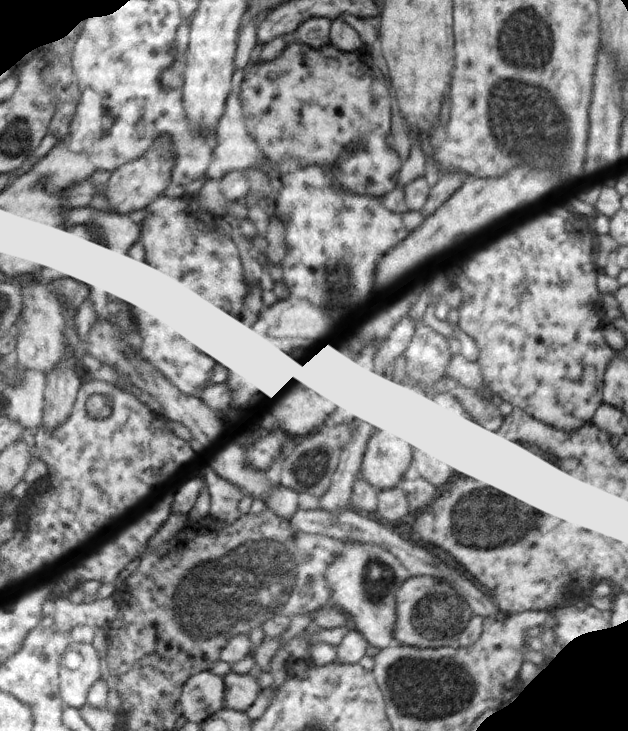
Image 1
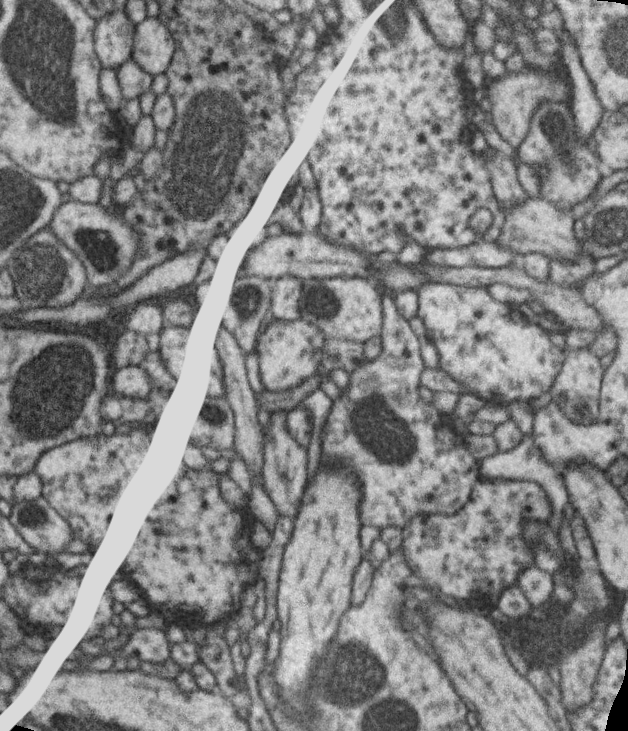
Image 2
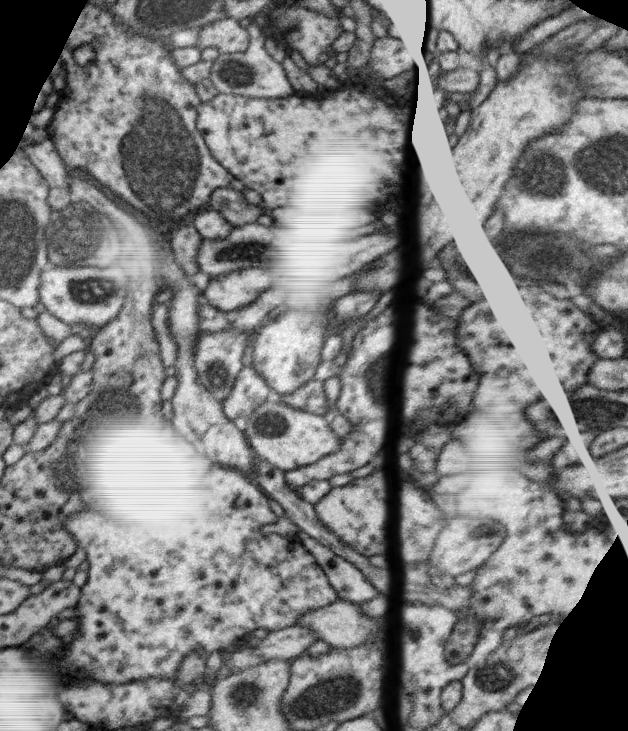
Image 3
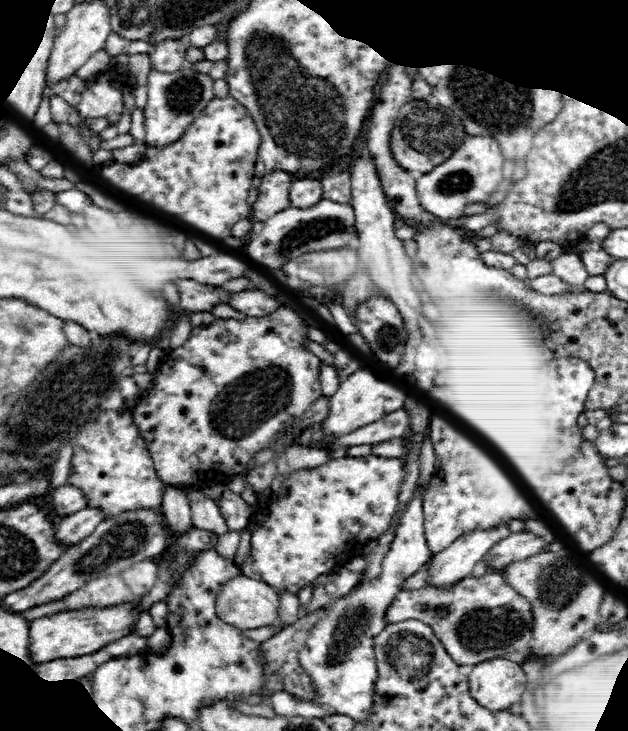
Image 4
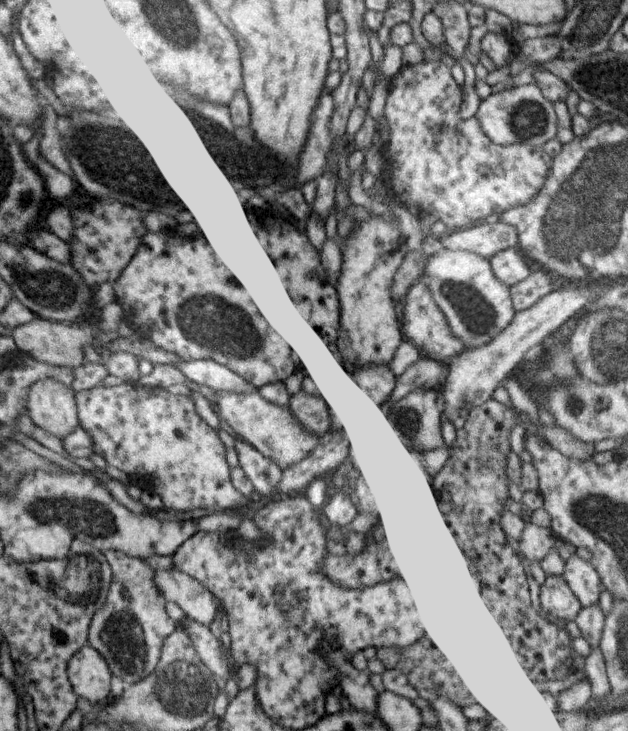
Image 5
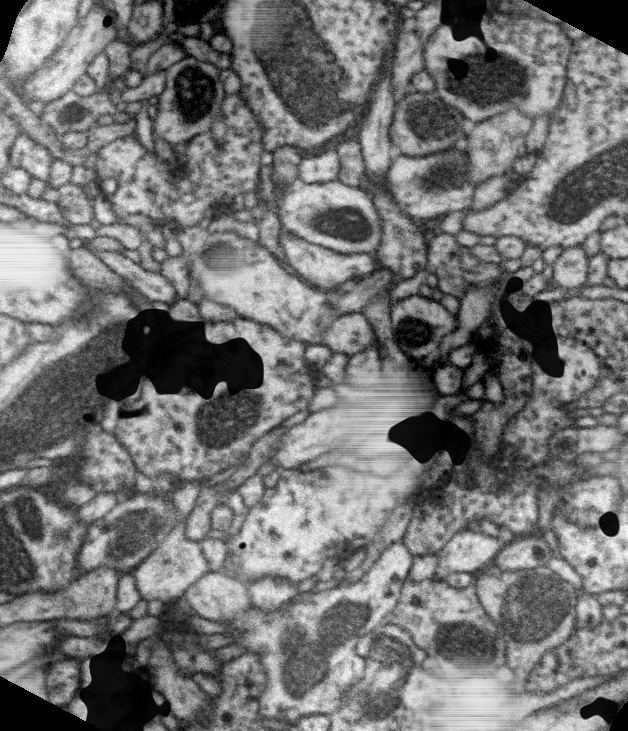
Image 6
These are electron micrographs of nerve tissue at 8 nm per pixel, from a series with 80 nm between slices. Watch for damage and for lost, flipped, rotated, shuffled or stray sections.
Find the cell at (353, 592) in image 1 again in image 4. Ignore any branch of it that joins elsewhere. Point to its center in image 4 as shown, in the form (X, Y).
(471, 175)

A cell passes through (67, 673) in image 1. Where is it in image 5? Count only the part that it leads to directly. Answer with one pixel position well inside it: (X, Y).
(401, 718)

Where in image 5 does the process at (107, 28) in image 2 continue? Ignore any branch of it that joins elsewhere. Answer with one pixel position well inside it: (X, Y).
(579, 575)

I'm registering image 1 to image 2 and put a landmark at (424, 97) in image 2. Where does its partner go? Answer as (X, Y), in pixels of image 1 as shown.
(67, 538)

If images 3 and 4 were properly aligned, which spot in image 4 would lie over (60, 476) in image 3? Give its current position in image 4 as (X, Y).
(566, 330)

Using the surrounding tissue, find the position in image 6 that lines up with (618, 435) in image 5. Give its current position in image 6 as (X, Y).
(518, 144)

